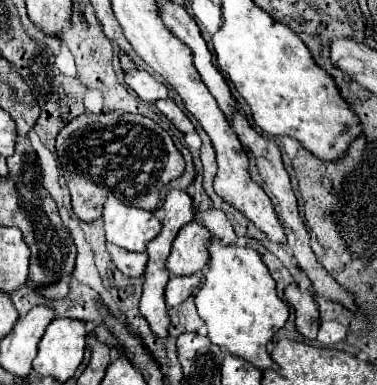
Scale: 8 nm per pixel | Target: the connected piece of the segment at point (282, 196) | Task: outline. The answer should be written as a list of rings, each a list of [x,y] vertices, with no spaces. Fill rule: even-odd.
[[[235,110],[235,112],[233,112],[233,118],[231,118],[229,124],[231,124],[233,132],[237,134],[239,142],[245,146],[245,152],[247,152],[247,156],[249,156],[249,174],[251,174],[251,178],[253,178],[261,188],[265,188],[265,194],[271,198],[271,202],[273,202],[273,206],[275,206],[275,210],[277,210],[277,218],[279,218],[279,222],[281,222],[281,226],[283,226],[283,230],[285,230],[285,236],[287,236],[287,248],[291,248],[291,252],[293,252],[293,256],[297,258],[299,266],[307,272],[309,280],[313,282],[315,292],[321,294],[321,296],[325,296],[325,298],[329,298],[329,300],[335,300],[335,302],[343,304],[347,310],[353,312],[353,310],[355,310],[355,300],[353,300],[353,296],[349,296],[349,294],[319,266],[319,262],[315,260],[315,254],[313,254],[311,248],[309,248],[309,232],[307,232],[307,228],[305,228],[305,224],[303,224],[303,220],[301,220],[301,216],[299,216],[297,198],[295,198],[295,194],[293,194],[293,190],[291,190],[289,176],[287,176],[285,168],[283,168],[279,146],[277,146],[271,138],[265,138],[263,134],[255,132],[255,130],[249,126],[249,122],[247,122],[247,118],[245,118],[245,114],[243,114],[241,110]]]

